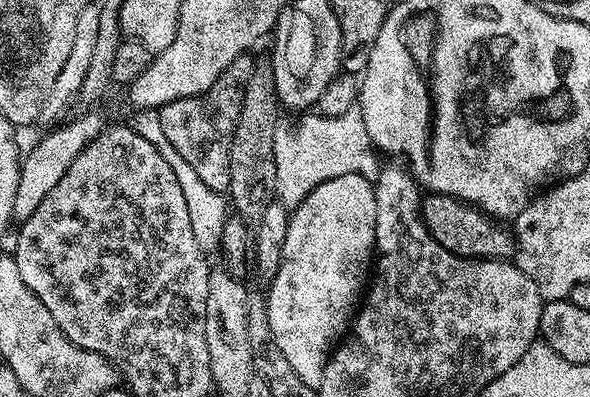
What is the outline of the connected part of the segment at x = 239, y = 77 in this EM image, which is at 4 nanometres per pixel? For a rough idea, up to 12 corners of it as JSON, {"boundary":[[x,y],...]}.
{"boundary":[[254,57],[205,93],[160,106],[163,134],[211,191],[230,187],[231,141]]}

